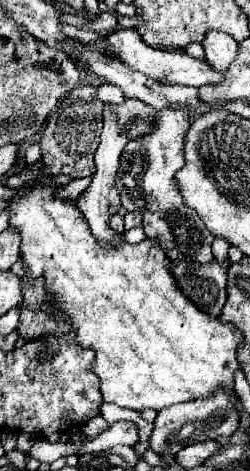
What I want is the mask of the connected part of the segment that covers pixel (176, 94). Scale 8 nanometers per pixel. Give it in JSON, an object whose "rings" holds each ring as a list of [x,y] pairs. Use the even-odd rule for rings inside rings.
{"rings":[[[88,49],[88,51],[84,53],[84,59],[90,63],[90,69],[92,69],[96,75],[100,75],[100,77],[104,77],[108,83],[112,83],[112,85],[120,87],[120,89],[122,89],[122,93],[124,93],[126,97],[136,97],[136,99],[140,99],[140,101],[144,101],[144,103],[148,103],[148,105],[156,107],[156,109],[164,109],[164,107],[184,107],[184,109],[196,109],[196,107],[200,105],[200,97],[198,97],[196,87],[184,87],[184,85],[164,85],[164,83],[158,83],[158,81],[148,79],[146,75],[142,75],[142,73],[138,73],[138,71],[134,71],[134,69],[130,69],[130,67],[122,65],[118,59],[110,57],[110,55],[98,55],[98,53],[96,53],[96,51],[92,51],[92,49]]]}

